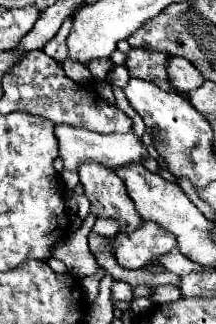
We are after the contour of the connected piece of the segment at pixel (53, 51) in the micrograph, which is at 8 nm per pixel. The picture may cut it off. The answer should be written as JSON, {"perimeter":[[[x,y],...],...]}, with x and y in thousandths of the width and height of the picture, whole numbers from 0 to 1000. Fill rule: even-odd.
{"perimeter":[[[310,52],[264,105],[255,105],[255,117],[199,148],[218,173],[255,179],[255,185],[282,185],[282,191],[310,179],[306,117],[333,86],[333,65],[333,56]]]}

